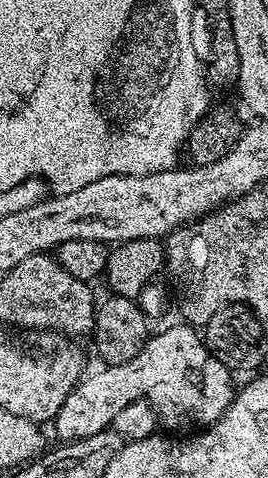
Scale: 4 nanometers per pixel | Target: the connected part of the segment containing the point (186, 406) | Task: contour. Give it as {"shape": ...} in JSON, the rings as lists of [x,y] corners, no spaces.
{"shape":[[[188,324],[181,326],[169,326],[166,330],[154,333],[145,341],[145,347],[135,356],[135,360],[127,360],[127,364],[118,366],[102,365],[101,370],[86,373],[77,387],[63,400],[63,408],[59,408],[56,418],[53,419],[52,429],[57,429],[58,439],[74,442],[76,438],[95,436],[95,432],[103,432],[112,427],[115,416],[127,408],[127,404],[144,400],[153,407],[160,425],[173,426],[176,422],[194,422],[194,427],[204,428],[213,425],[220,420],[223,412],[233,402],[235,385],[234,375],[224,362],[220,362],[214,354],[205,347],[202,335],[194,327]]]}

